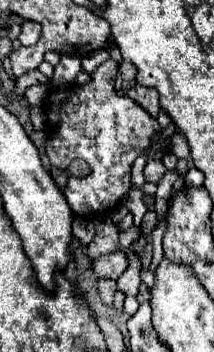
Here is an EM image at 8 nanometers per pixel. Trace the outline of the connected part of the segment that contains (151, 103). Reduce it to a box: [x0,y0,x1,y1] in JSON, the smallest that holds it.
[125,85,159,117]

